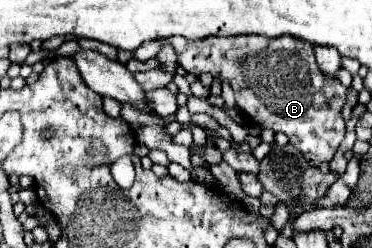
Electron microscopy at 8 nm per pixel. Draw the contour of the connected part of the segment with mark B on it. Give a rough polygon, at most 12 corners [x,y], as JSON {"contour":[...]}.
{"contour":[[182,36],[162,46],[228,80],[240,112],[332,160],[348,88],[294,36]]}

